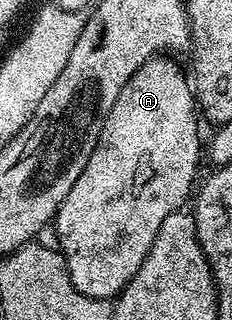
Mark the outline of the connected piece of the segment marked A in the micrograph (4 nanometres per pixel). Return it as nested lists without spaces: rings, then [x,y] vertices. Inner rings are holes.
[[[167,55],[153,57],[125,83],[121,95],[117,95],[117,103],[113,103],[113,111],[105,119],[105,127],[101,127],[97,147],[89,155],[85,171],[77,175],[77,183],[73,183],[69,195],[65,195],[65,203],[55,213],[53,230],[67,262],[67,273],[73,287],[87,297],[118,298],[133,275],[137,275],[141,263],[145,263],[149,247],[153,247],[153,239],[161,231],[161,223],[171,213],[180,212],[192,196],[197,181],[195,172],[199,169],[200,118],[192,82],[175,61],[178,60]]]

